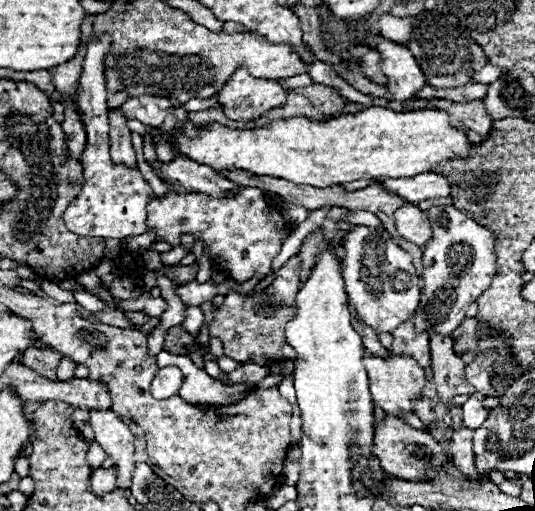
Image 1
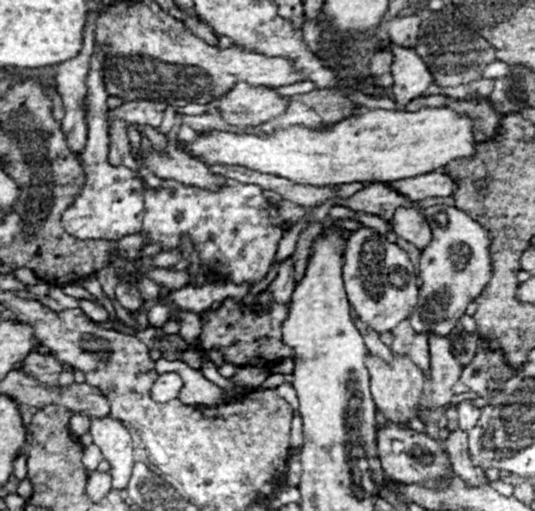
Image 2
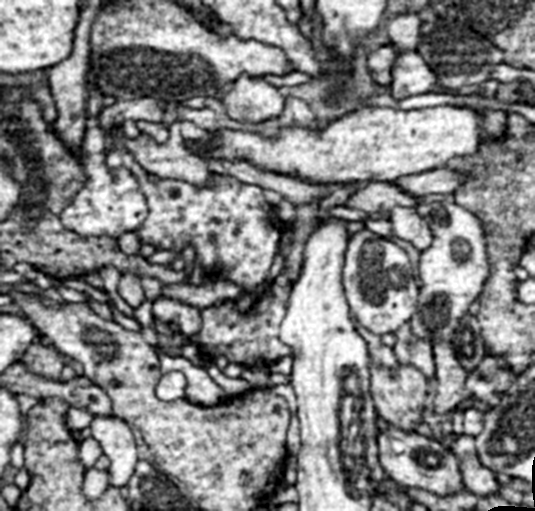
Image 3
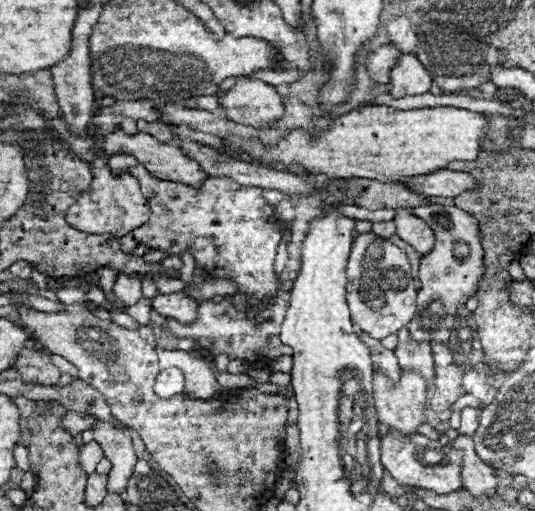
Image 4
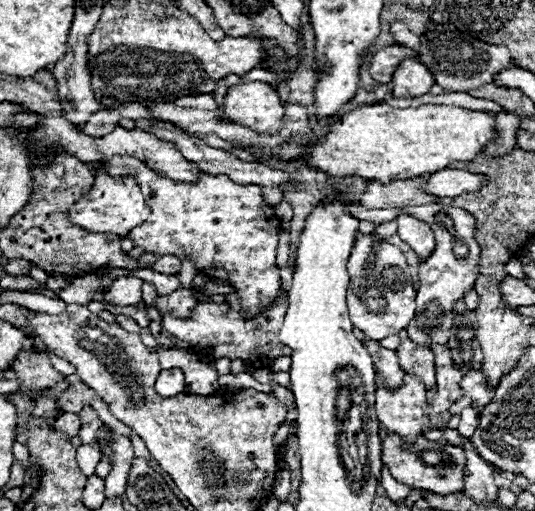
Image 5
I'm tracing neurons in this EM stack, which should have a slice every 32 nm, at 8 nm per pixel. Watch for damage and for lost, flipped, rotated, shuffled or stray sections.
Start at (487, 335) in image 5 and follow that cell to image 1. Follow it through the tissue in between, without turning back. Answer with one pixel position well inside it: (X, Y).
(522, 179)

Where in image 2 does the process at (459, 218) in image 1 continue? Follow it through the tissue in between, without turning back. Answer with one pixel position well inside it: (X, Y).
(453, 273)

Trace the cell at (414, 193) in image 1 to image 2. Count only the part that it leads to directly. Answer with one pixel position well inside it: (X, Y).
(430, 184)

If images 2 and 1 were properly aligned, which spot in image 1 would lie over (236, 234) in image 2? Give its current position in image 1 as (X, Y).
(239, 236)

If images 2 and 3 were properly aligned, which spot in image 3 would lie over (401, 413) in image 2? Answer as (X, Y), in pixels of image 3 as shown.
(402, 414)

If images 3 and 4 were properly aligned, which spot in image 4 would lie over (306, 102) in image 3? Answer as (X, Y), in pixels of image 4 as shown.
(306, 100)

